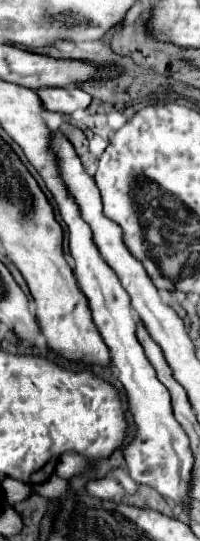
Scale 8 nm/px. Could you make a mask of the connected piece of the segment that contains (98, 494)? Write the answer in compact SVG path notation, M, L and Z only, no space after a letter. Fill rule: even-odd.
M110 477L90 481L86 489L88 489L88 493L92 497L102 499L102 501L116 501L116 499L120 499L124 495L124 489L120 487L120 483L110 479Z

